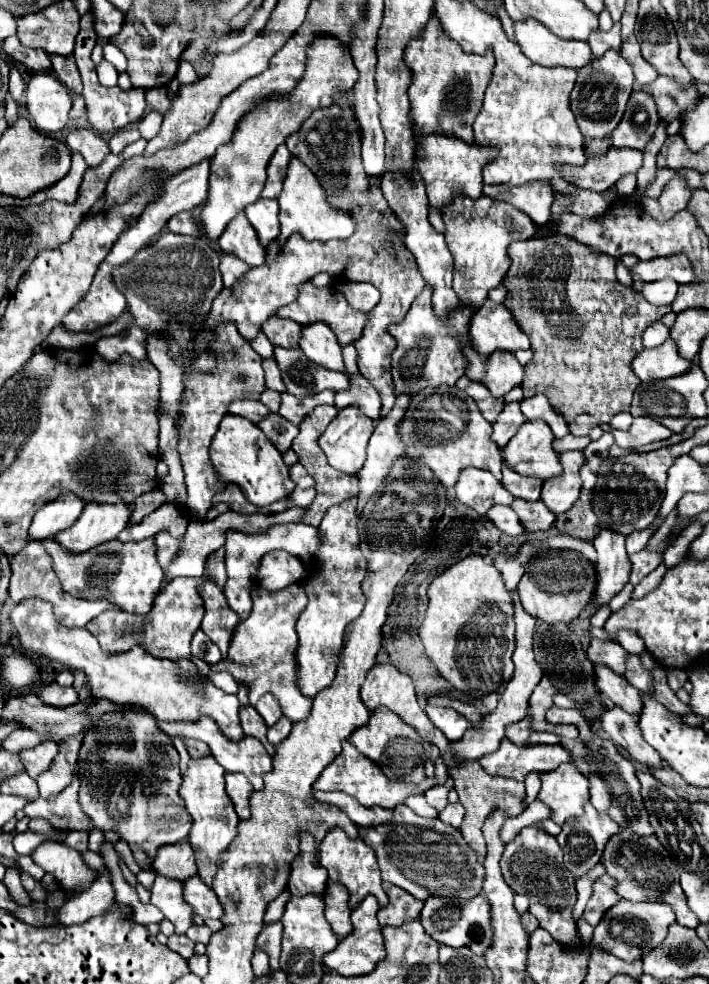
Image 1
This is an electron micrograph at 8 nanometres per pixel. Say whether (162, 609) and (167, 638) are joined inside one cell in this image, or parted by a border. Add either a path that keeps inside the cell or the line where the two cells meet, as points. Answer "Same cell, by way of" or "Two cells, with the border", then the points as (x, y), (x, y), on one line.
Same cell, by way of (166, 623)

